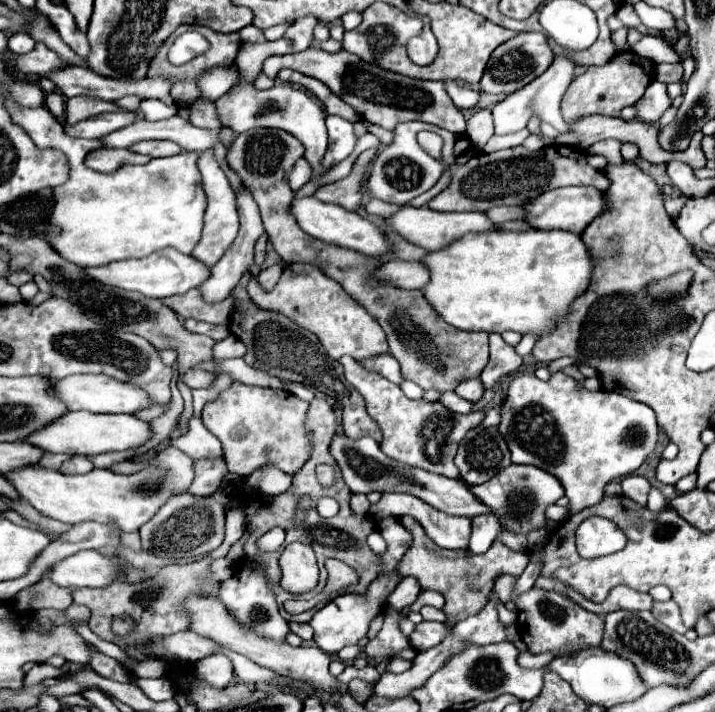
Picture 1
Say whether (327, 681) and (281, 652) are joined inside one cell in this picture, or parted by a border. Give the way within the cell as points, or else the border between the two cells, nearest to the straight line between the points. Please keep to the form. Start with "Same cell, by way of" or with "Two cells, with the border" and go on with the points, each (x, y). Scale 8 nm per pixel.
Same cell, by way of (298, 659)

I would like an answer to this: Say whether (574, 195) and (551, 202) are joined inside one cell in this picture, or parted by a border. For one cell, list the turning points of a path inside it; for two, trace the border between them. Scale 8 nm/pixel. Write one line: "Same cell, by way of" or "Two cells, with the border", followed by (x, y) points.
Same cell, by way of (560, 193)

